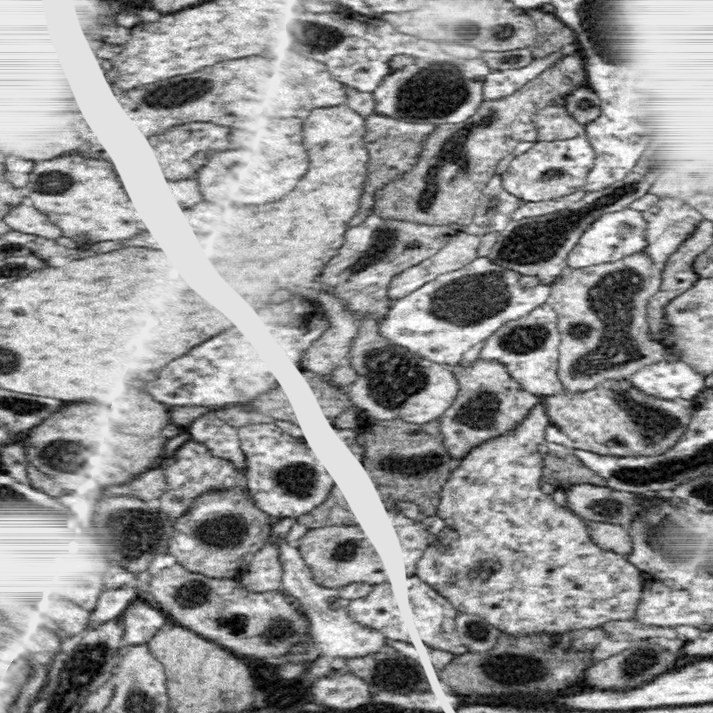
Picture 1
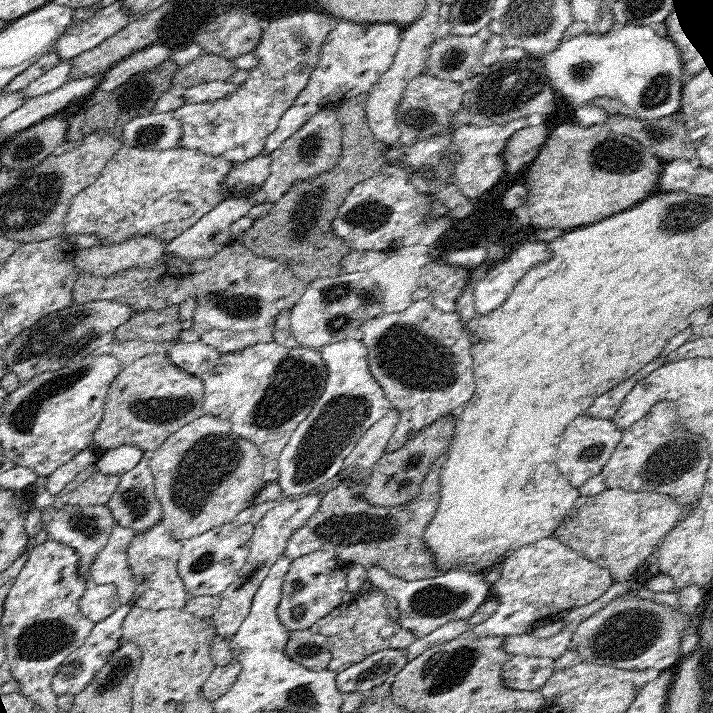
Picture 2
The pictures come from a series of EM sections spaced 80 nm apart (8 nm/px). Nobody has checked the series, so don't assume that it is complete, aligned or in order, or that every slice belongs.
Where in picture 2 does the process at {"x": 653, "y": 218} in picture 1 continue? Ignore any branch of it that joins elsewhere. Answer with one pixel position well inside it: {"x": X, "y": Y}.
{"x": 153, "y": 557}

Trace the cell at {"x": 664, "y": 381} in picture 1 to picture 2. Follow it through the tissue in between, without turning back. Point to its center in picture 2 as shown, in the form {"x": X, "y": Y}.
{"x": 116, "y": 462}

